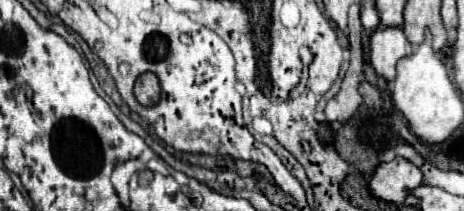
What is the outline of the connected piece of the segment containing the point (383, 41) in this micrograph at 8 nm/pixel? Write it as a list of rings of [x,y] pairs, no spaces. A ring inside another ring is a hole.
[[[381,27],[371,37],[371,63],[377,75],[387,81],[395,79],[395,65],[401,57],[409,55],[413,45],[407,41],[401,27]]]

